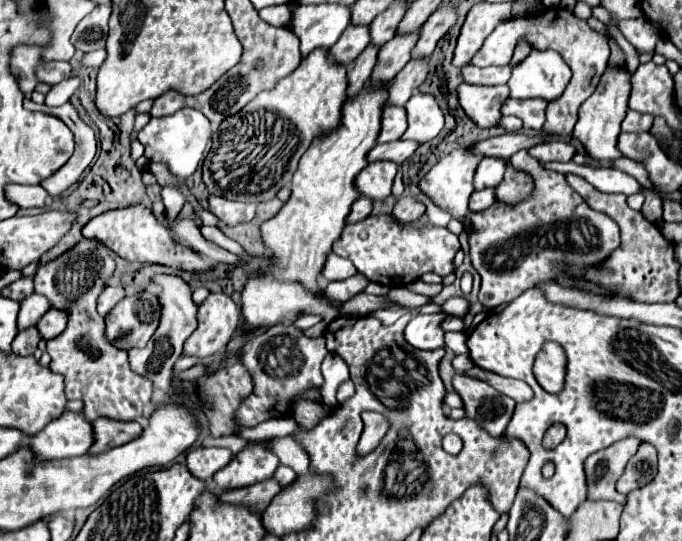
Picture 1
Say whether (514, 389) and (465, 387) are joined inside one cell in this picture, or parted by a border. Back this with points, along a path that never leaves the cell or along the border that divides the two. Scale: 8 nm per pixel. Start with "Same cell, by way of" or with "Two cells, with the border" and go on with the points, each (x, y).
Two cells, with the border (463, 373), (471, 378), (484, 380), (495, 388), (496, 391), (512, 398), (516, 403)

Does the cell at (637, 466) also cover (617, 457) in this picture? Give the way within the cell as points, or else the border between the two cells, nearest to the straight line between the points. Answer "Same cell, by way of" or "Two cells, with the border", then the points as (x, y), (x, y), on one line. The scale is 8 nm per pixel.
Two cells, with the border (617, 495), (617, 480), (623, 475), (627, 462), (631, 459), (631, 456), (635, 454), (636, 449), (638, 449), (638, 447), (642, 443)

